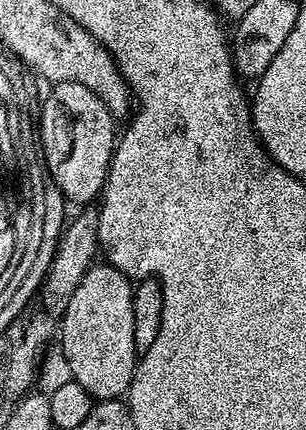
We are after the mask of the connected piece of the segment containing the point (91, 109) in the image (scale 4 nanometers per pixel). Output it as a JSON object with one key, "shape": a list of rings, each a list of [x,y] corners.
{"shape":[[[65,81],[54,84],[53,99],[63,107],[71,123],[72,151],[67,159],[53,170],[55,184],[68,204],[91,205],[102,196],[107,186],[107,170],[111,167],[111,158],[115,155],[117,142],[117,120],[105,109],[101,97],[77,81]]]}

